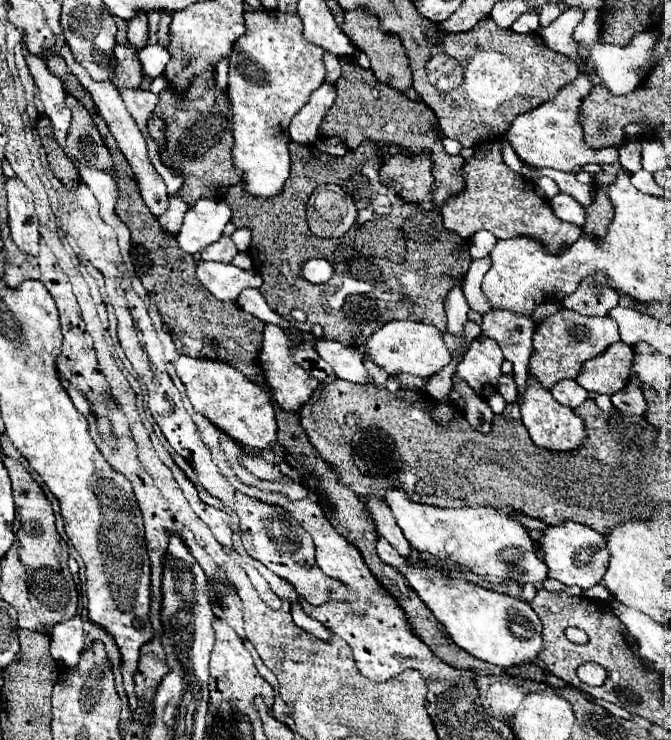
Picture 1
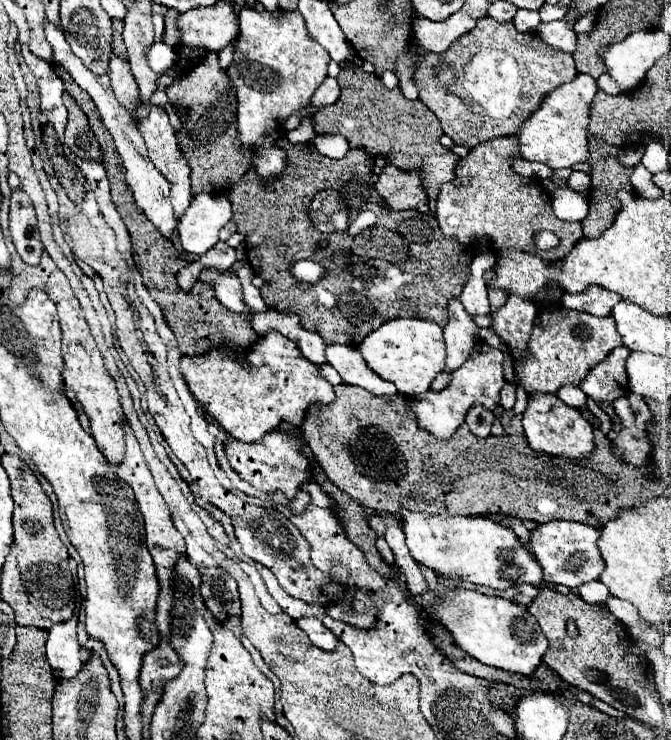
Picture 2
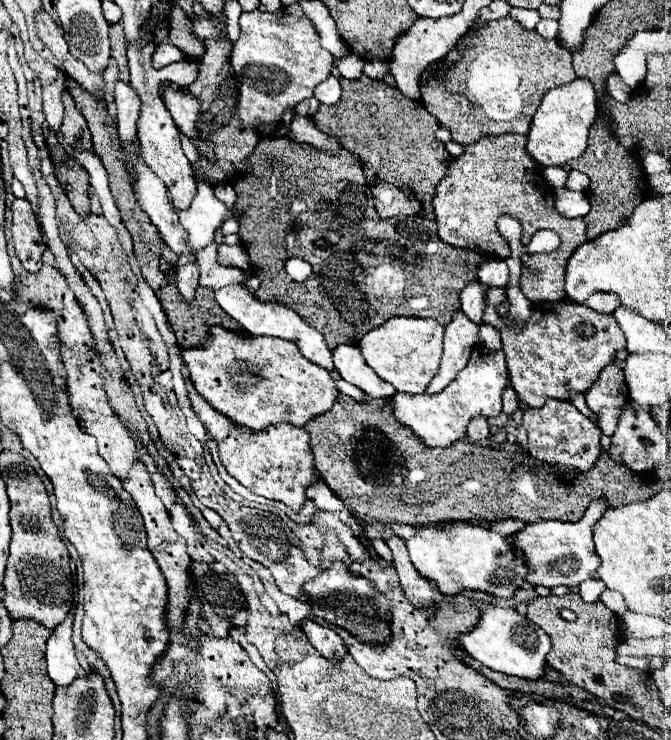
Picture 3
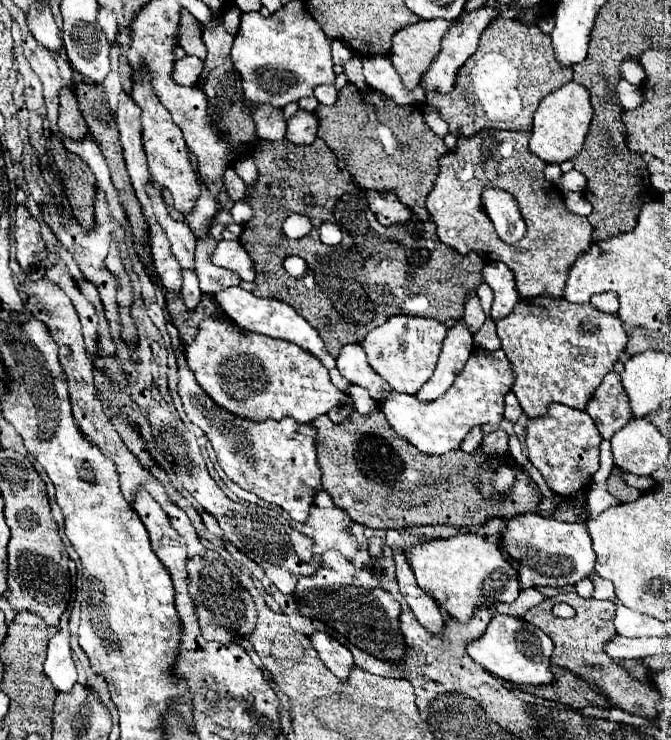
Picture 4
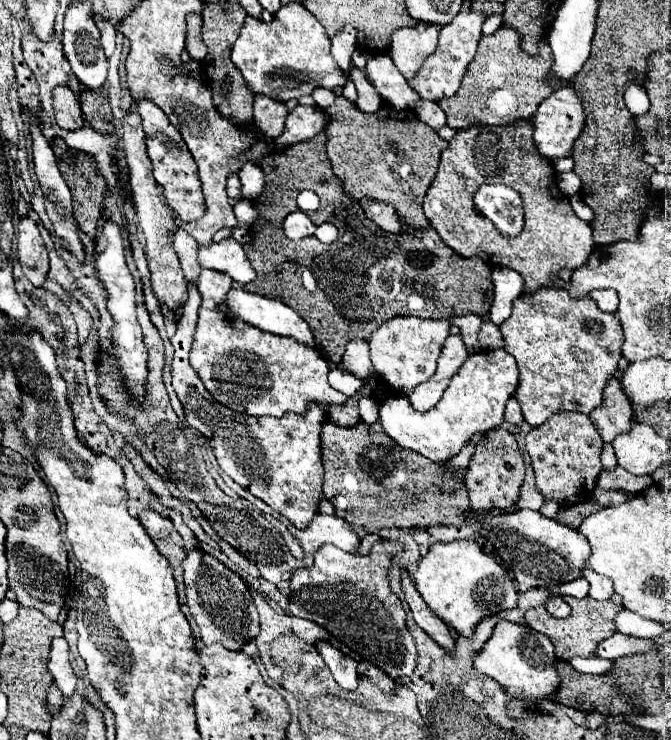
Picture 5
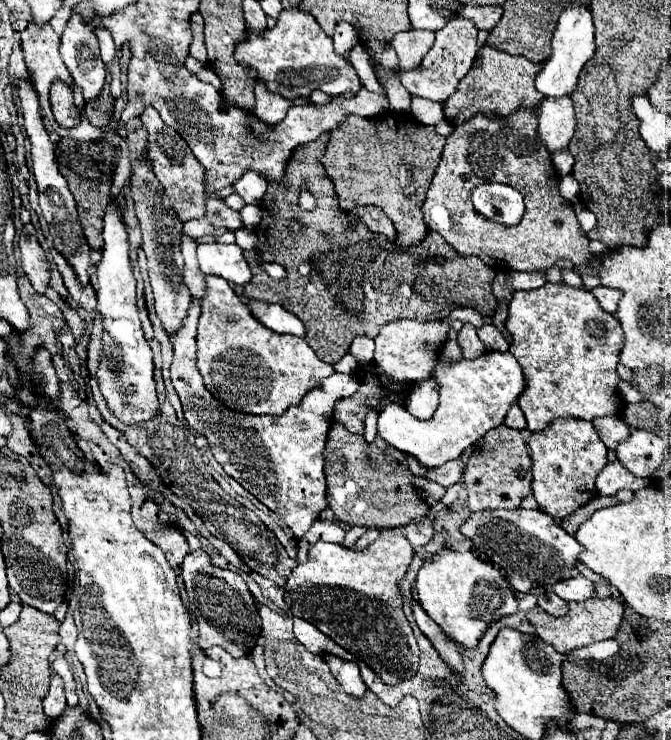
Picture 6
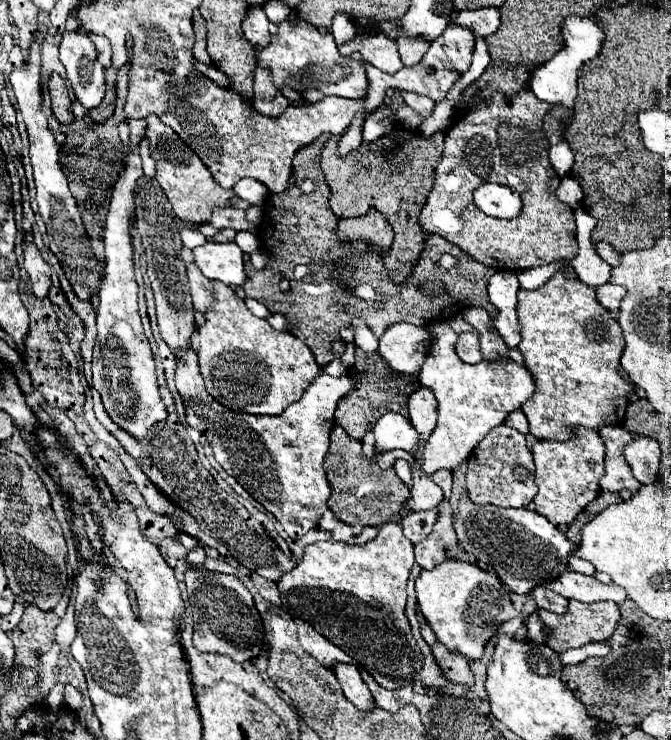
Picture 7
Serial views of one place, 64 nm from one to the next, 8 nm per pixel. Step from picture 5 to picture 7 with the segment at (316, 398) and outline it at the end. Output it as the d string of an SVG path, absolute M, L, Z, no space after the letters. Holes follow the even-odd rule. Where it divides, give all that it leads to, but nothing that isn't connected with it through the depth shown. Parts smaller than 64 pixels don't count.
M212 282L214 304L198 328L198 360L206 390L226 408L246 414L282 414L290 404L298 402L302 392L320 374L341 376L346 372L341 359L346 349L343 340L333 342L334 360L326 366L316 364L312 350L290 332L276 332L272 326L256 318L236 292Z

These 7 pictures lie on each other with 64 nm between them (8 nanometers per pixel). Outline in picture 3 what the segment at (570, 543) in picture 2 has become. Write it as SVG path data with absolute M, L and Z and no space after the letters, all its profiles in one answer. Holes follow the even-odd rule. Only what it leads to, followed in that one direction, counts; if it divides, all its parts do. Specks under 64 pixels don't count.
M592 502L578 522L560 522L560 520L542 520L528 524L524 530L520 530L514 536L514 546L522 550L524 560L528 562L528 568L532 568L528 582L532 586L578 586L584 580L590 580L596 576L596 570L600 566L600 558L596 556L596 548L592 544L592 524L602 516L604 502Z

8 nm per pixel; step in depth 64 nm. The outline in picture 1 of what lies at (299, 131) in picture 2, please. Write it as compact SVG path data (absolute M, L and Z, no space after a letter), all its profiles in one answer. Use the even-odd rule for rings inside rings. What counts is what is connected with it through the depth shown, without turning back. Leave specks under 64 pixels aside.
M324 82L318 90L312 92L308 104L292 118L289 133L293 142L298 144L314 144L318 140L318 128L328 108L336 98L334 84Z

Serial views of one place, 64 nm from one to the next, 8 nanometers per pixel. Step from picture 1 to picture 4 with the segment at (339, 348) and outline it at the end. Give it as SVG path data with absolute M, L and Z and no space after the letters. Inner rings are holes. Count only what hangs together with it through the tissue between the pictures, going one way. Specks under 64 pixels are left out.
M360 344L342 346L340 356L336 358L336 368L348 382L366 388L368 394L378 402L392 392L390 384L384 384L384 380L380 380L380 376L366 362L366 354Z

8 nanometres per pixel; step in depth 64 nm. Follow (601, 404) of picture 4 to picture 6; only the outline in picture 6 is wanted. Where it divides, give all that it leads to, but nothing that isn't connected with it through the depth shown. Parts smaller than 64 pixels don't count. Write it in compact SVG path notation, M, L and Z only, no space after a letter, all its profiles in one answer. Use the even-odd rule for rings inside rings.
M622 414L604 416L604 418L600 418L600 420L594 420L592 424L594 424L598 436L602 438L602 442L604 442L610 450L614 450L620 440L628 438L628 436L630 436L630 430L632 430L632 428L628 428L628 424L624 422L624 416L622 416Z

